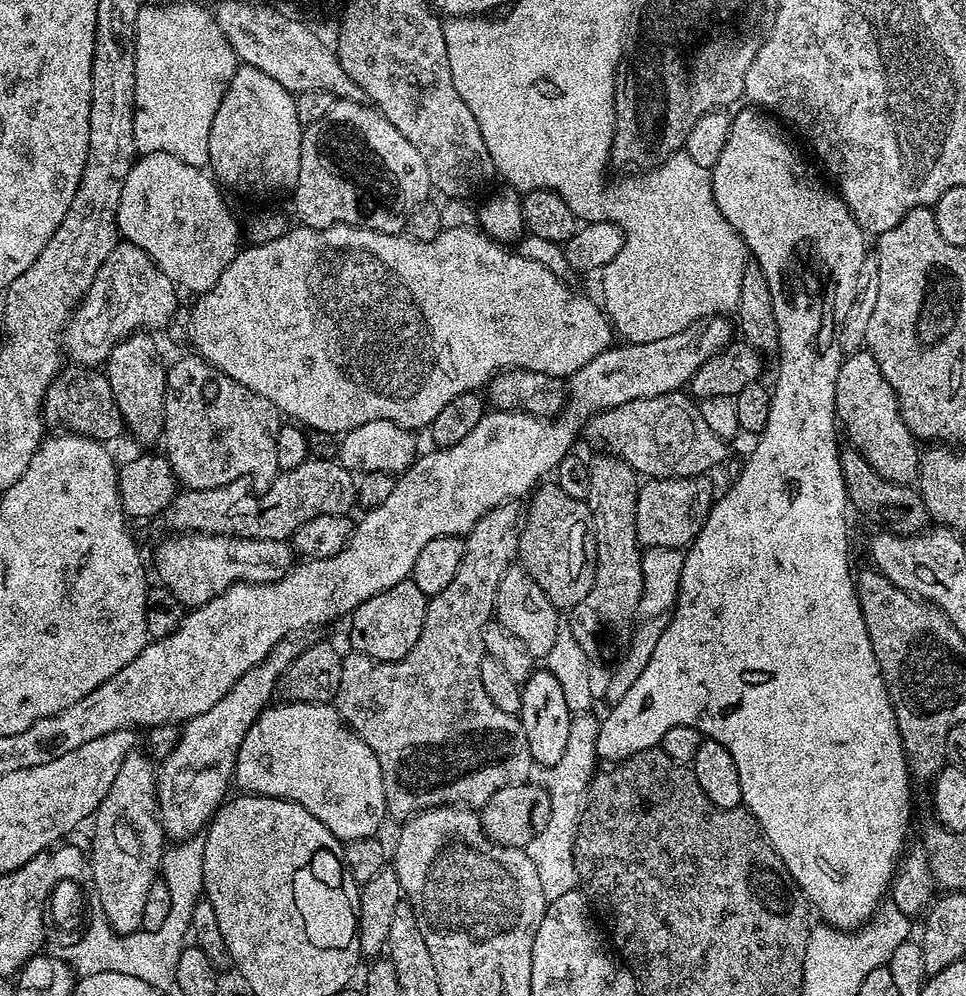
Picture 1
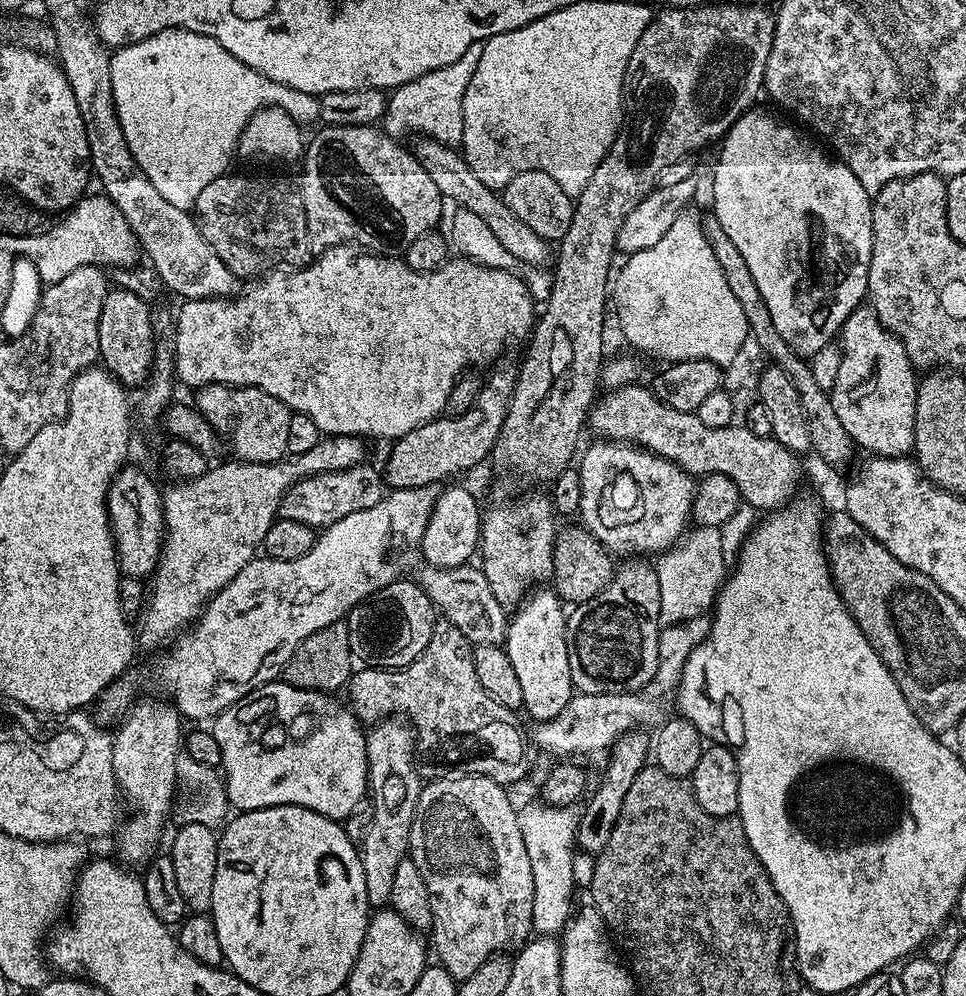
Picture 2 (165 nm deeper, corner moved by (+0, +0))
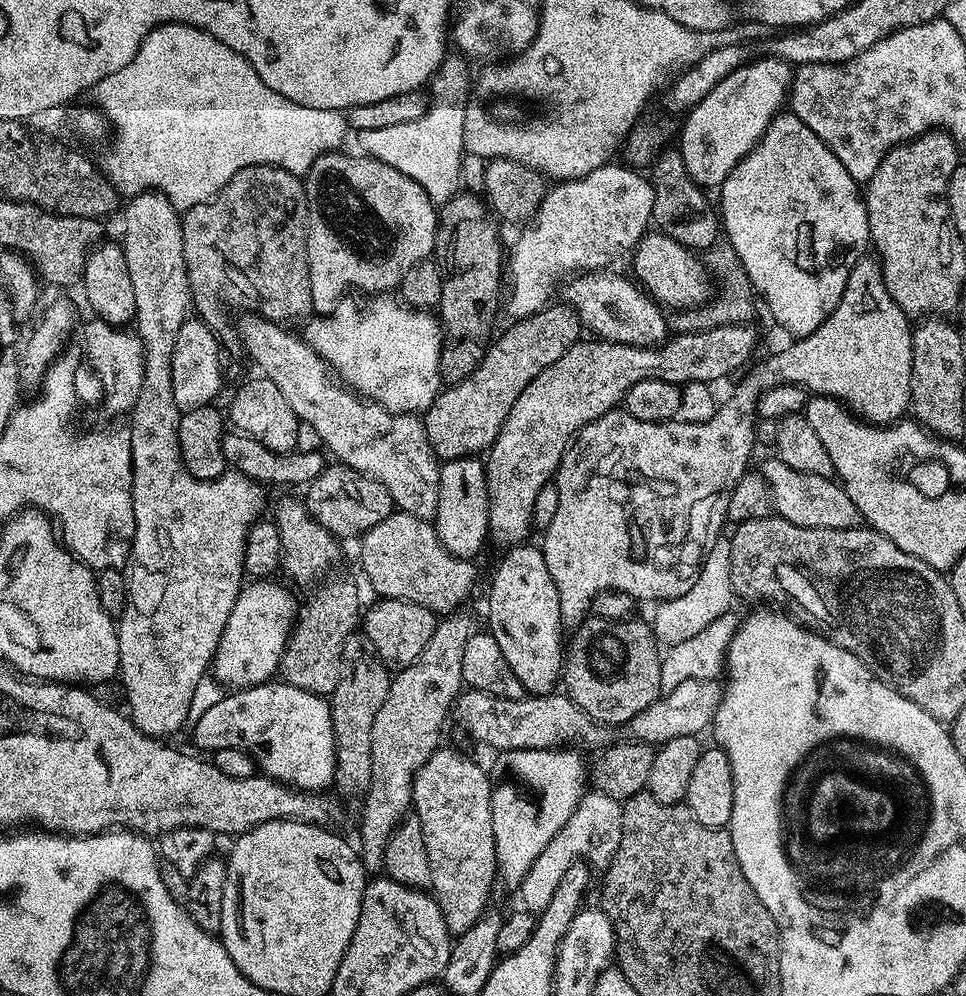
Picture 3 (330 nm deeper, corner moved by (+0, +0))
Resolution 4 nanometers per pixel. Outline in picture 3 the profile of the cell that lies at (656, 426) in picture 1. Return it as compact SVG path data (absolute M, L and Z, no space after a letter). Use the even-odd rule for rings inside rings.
M771 458L762 467L762 475L771 492L775 515L807 528L854 528L861 514L846 490L835 479L818 474L806 474L786 466L779 458Z

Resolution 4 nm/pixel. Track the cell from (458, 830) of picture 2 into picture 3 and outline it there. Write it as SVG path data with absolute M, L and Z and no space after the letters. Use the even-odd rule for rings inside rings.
M441 746L436 749L436 753L428 759L422 766L422 770L418 770L418 774L414 778L414 786L412 787L412 802L414 805L415 819L419 820L422 830L424 831L424 841L426 842L426 852L430 858L430 870L432 871L432 888L438 897L443 909L444 917L448 923L448 929L453 934L463 934L468 932L472 926L477 924L481 917L485 915L484 907L488 904L488 895L492 892L492 883L498 880L498 863L496 861L496 843L494 842L494 818L492 817L492 790L493 781L488 781L488 776L471 760L468 756L463 756L460 752L455 752L452 748Z

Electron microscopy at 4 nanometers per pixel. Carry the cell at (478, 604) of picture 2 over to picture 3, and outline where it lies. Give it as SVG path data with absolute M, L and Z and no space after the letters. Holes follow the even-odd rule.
M393 510L378 526L363 533L360 564L368 584L385 600L405 600L437 614L459 609L476 584L476 564L450 554L427 519Z

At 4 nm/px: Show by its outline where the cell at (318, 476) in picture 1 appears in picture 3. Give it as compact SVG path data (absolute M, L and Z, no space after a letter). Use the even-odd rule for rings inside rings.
M336 462L325 467L318 478L307 485L308 496L303 497L304 505L308 512L327 532L331 532L337 538L344 536L356 536L378 526L394 510L394 505L386 486L382 486L376 480L371 480L366 474L358 470L348 468L342 463Z

